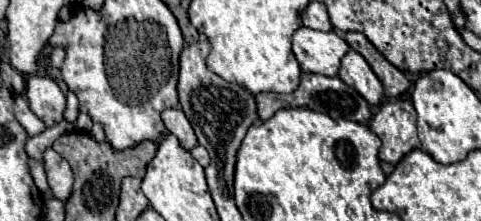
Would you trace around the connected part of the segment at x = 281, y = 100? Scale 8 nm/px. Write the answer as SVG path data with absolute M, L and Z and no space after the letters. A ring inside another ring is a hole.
M303 74L299 88L291 94L277 94L277 92L257 94L257 120L259 122L269 120L269 116L273 116L281 108L309 108L313 112L325 112L327 116L353 120L359 124L367 124L371 120L371 108L363 100L363 96L355 92L353 88L349 88L345 82L341 82L337 76L329 78L321 74Z

